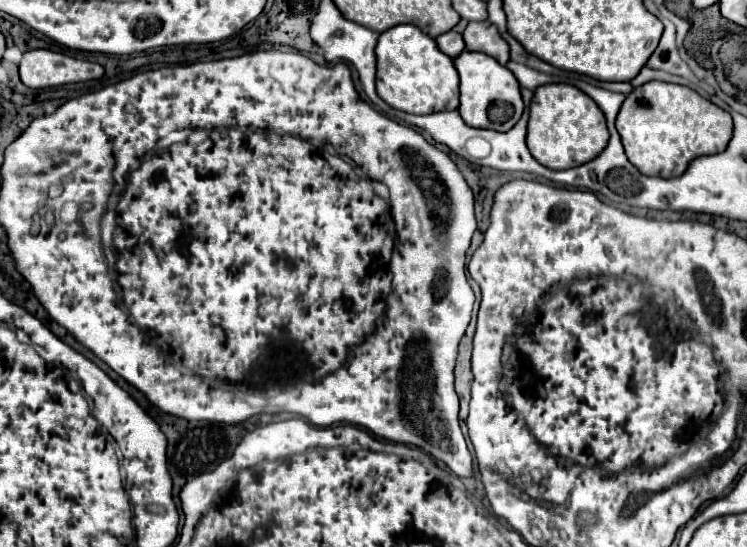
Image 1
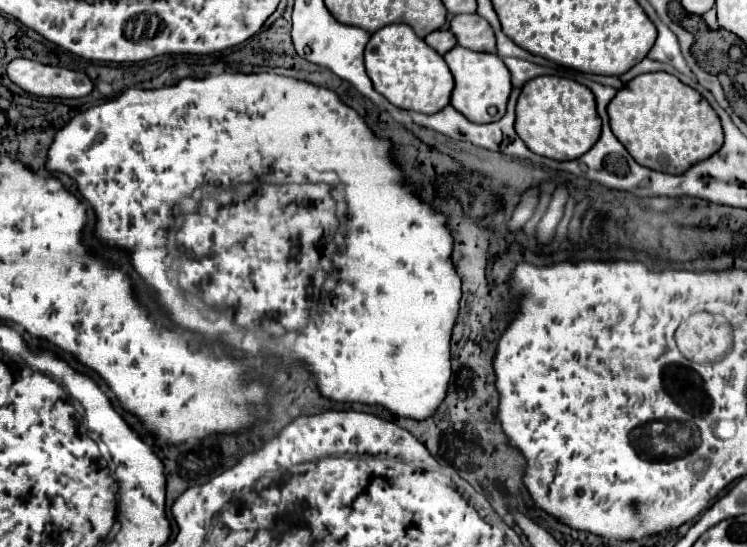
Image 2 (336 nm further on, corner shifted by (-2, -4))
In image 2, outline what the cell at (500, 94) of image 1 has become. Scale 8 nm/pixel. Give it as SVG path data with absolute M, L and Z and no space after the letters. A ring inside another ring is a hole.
M454 46L452 52L444 54L444 60L446 60L446 64L448 64L448 68L456 80L450 104L458 112L462 112L468 120L478 122L478 124L492 122L492 120L504 116L506 102L508 102L508 96L512 92L512 82L510 82L508 68L504 66L504 62L496 54L474 52L474 50L462 48L462 46ZM490 106L496 106L496 110L498 110L498 114L494 118L488 114Z

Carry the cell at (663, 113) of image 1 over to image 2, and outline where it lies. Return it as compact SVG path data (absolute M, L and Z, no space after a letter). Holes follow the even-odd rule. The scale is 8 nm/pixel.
M650 72L632 78L608 104L614 136L626 146L630 156L652 170L682 174L696 162L720 150L724 136L718 114L690 86L668 72Z

